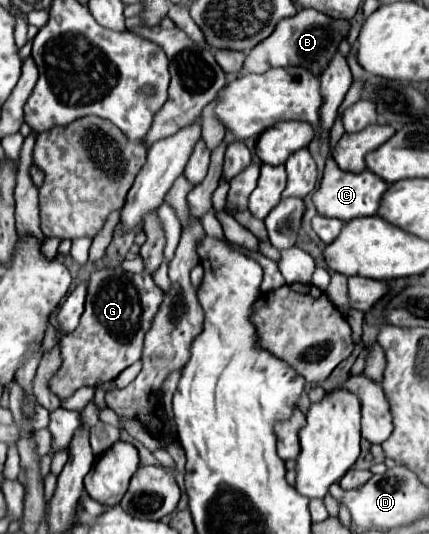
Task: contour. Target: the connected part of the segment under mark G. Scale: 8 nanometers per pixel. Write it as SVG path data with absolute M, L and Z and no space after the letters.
M156 210L154 214L146 214L144 232L148 240L140 248L140 254L146 262L142 274L130 274L124 272L120 266L116 266L116 268L98 270L90 276L86 310L80 318L78 328L60 340L62 366L48 382L50 392L56 394L60 400L66 400L82 386L100 386L104 382L110 382L132 362L140 360L144 334L164 298L164 292L152 280L154 270L164 260L162 250L166 244L162 222Z

